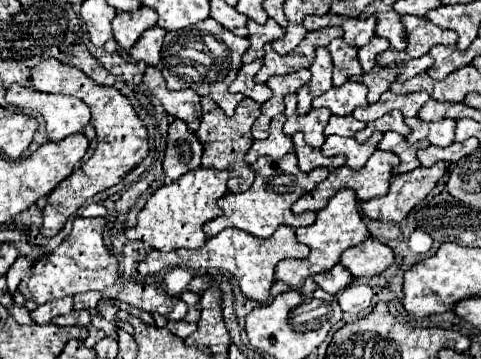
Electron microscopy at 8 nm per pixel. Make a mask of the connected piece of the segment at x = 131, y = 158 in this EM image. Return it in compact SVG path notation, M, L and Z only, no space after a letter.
M48 58L44 62L40 62L38 66L32 68L32 82L34 82L34 90L40 92L54 92L54 94L66 94L66 96L76 96L82 98L82 102L88 104L90 112L92 112L92 126L96 128L98 134L98 148L92 154L92 158L82 164L76 172L72 172L66 180L62 180L50 194L48 204L44 208L44 224L42 224L42 234L52 238L56 236L66 220L94 194L108 190L116 184L120 184L120 180L138 164L144 162L144 158L150 152L148 146L148 132L146 132L146 124L138 118L134 106L130 104L130 100L116 88L108 88L108 86L100 86L96 84L92 78L88 78L84 72L80 72L74 66L68 66L60 60Z

